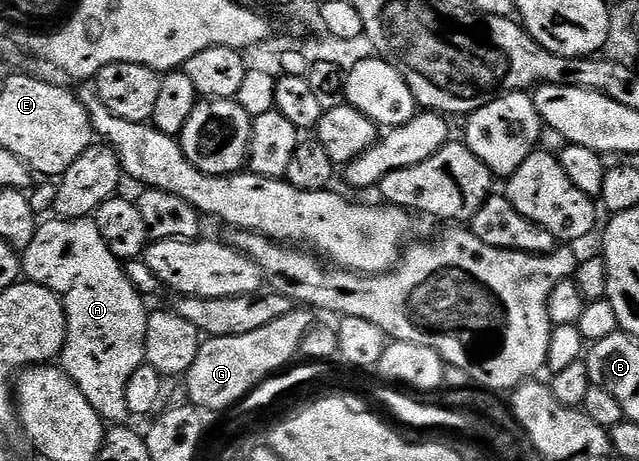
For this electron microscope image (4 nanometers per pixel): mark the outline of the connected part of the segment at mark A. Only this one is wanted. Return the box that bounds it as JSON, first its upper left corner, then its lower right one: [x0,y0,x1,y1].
[22,216,149,423]

